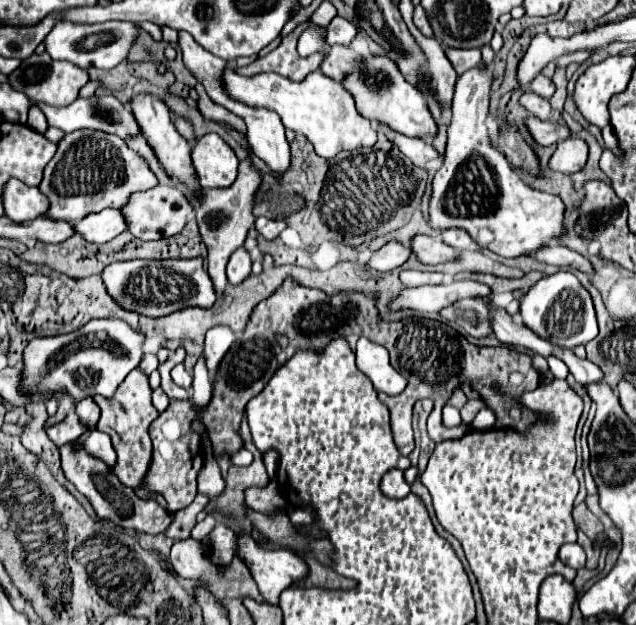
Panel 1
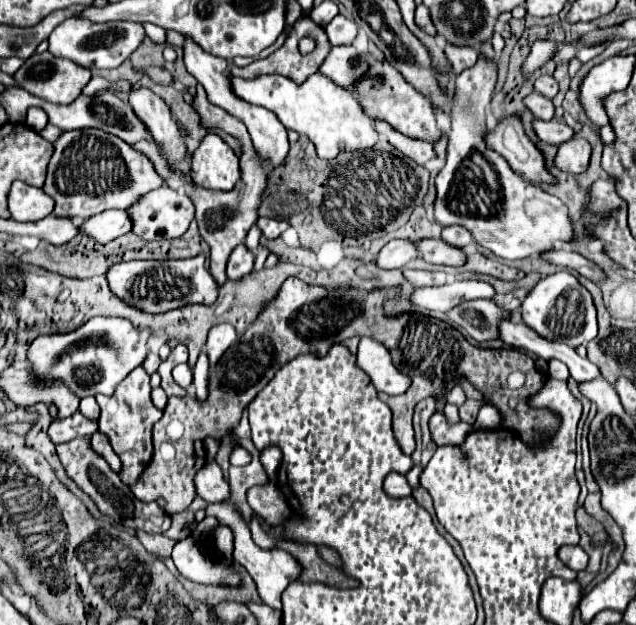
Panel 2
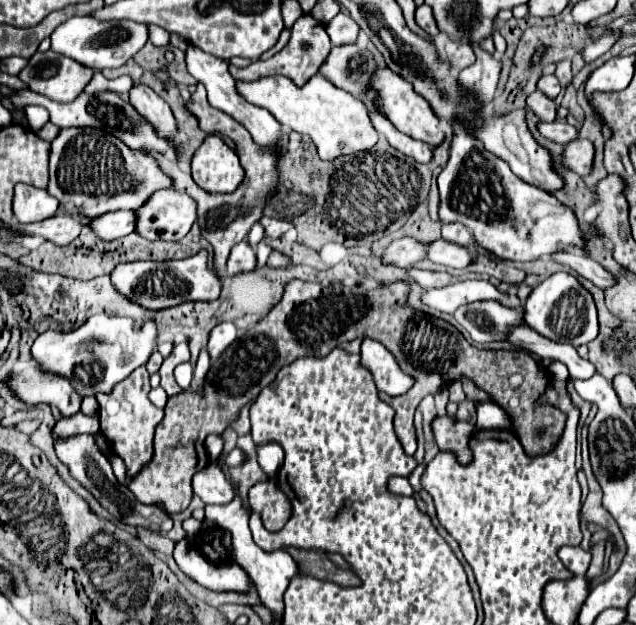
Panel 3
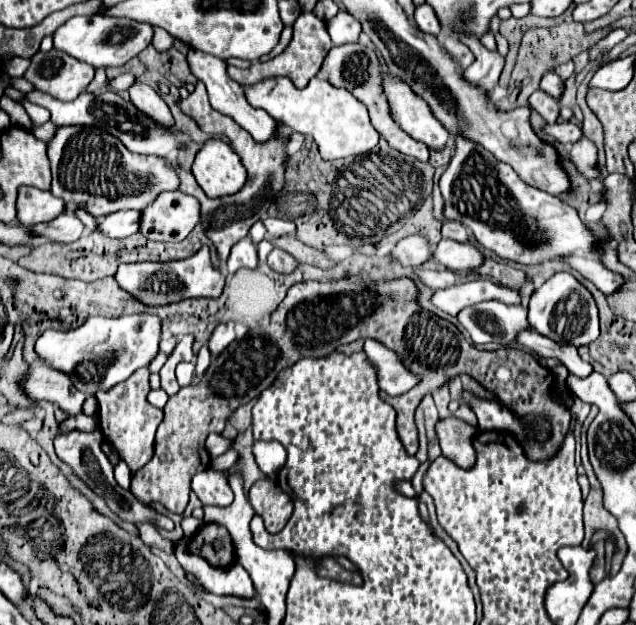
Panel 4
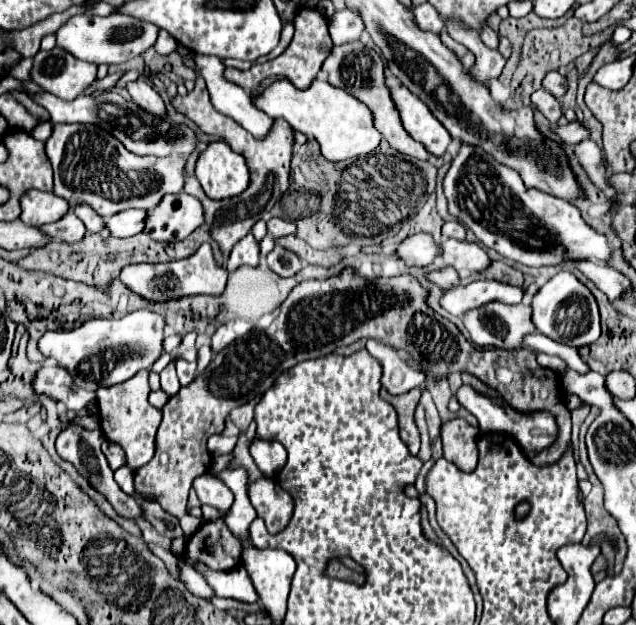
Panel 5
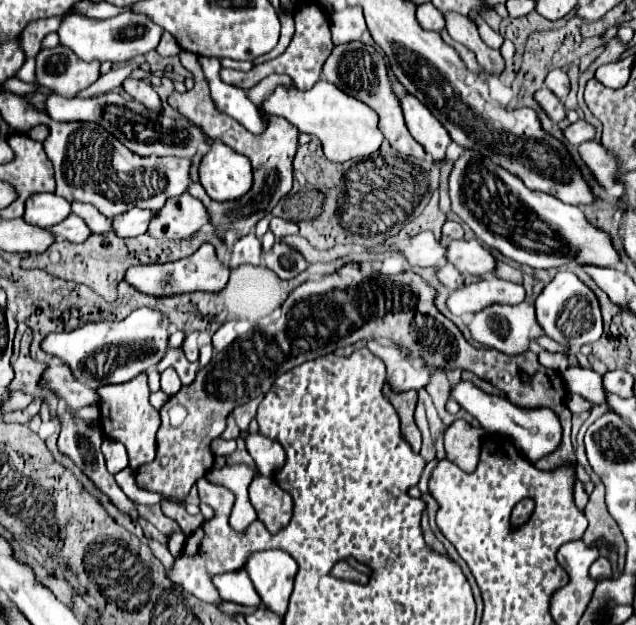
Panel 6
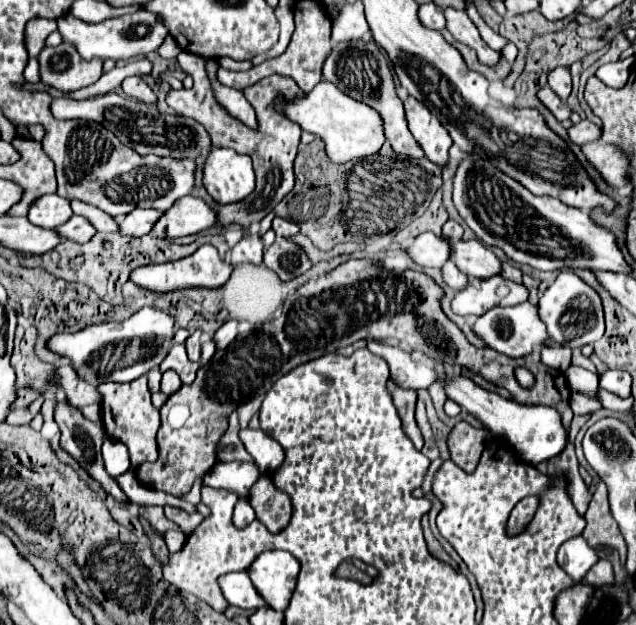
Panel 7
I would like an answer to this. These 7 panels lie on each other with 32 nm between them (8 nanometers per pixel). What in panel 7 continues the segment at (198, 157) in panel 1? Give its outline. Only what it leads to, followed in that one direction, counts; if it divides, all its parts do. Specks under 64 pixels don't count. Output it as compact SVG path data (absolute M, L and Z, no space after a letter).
M214 148L206 158L204 188L218 204L234 204L234 202L244 200L256 188L256 178L254 178L254 168L252 168L250 156L236 154L228 148Z

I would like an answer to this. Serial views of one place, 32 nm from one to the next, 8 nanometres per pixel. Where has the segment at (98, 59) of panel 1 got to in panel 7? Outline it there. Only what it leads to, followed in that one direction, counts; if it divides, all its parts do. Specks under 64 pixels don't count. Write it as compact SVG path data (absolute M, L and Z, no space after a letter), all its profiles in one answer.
M140 10L134 14L124 14L118 18L108 18L104 22L98 24L88 24L82 22L80 18L72 16L72 14L64 14L58 20L58 32L62 34L64 42L70 42L78 48L80 56L90 60L94 56L108 60L130 60L136 56L146 56L150 52L156 52L160 48L160 44L164 42L164 36L168 36L168 28L164 28L164 24L160 24L160 20L156 20L156 16L152 16L152 12L148 10Z

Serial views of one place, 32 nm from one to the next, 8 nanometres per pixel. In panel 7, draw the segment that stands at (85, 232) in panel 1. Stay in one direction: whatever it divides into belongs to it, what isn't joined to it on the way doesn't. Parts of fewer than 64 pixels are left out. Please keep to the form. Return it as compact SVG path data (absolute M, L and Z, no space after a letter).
M136 208L128 216L120 218L120 232L126 234L126 236L150 234L152 232L152 224L156 224L156 220L160 220L160 216L162 216L162 212Z

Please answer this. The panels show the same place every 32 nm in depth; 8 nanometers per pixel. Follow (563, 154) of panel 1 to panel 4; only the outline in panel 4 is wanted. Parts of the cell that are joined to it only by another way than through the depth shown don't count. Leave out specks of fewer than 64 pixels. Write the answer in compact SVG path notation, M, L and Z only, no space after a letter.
M582 138L578 140L572 150L570 150L570 160L578 166L578 170L590 178L590 180L598 180L600 178L600 170L598 170L598 148L594 146L592 140Z

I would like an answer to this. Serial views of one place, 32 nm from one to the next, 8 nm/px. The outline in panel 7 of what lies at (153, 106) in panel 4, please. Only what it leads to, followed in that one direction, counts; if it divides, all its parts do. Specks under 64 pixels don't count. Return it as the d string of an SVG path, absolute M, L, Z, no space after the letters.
M130 76L122 82L122 90L126 96L136 96L138 100L142 100L144 104L154 106L156 104L156 96L150 90L150 86L140 78L140 76Z

